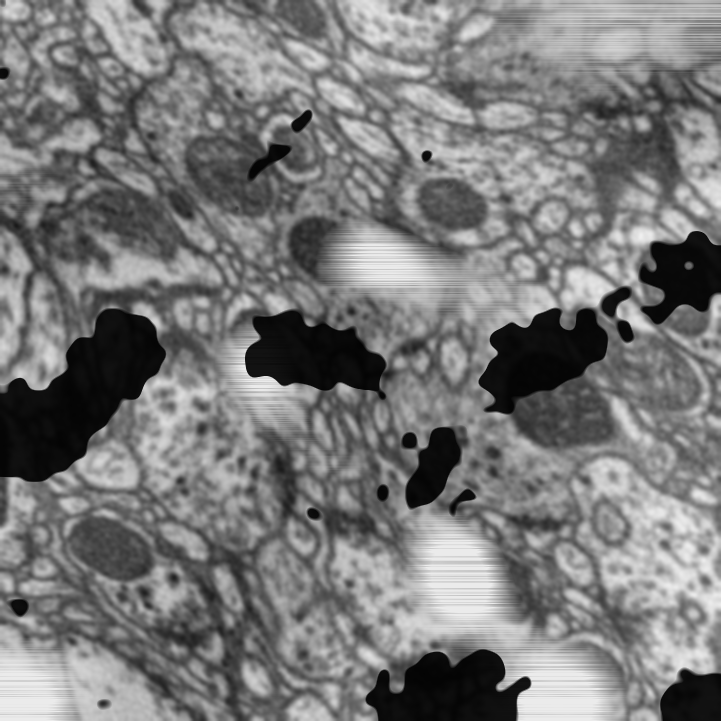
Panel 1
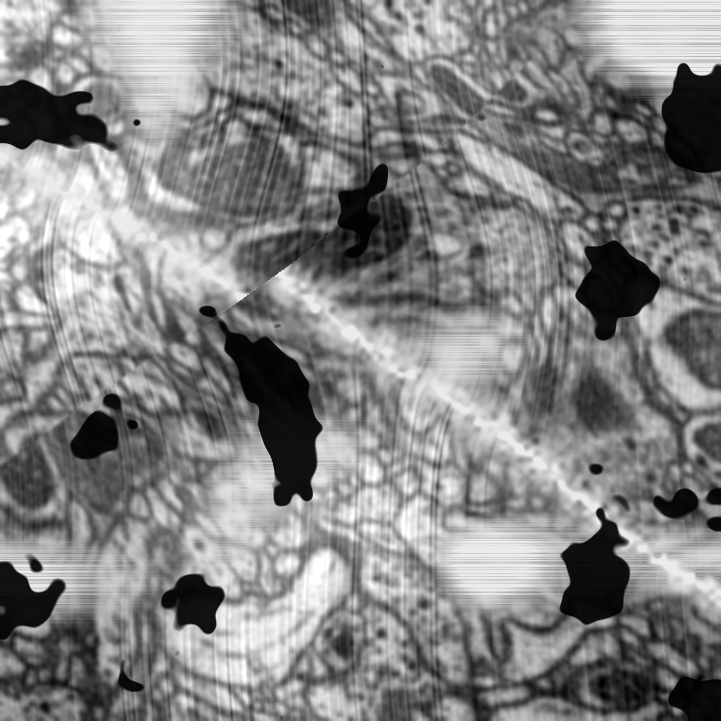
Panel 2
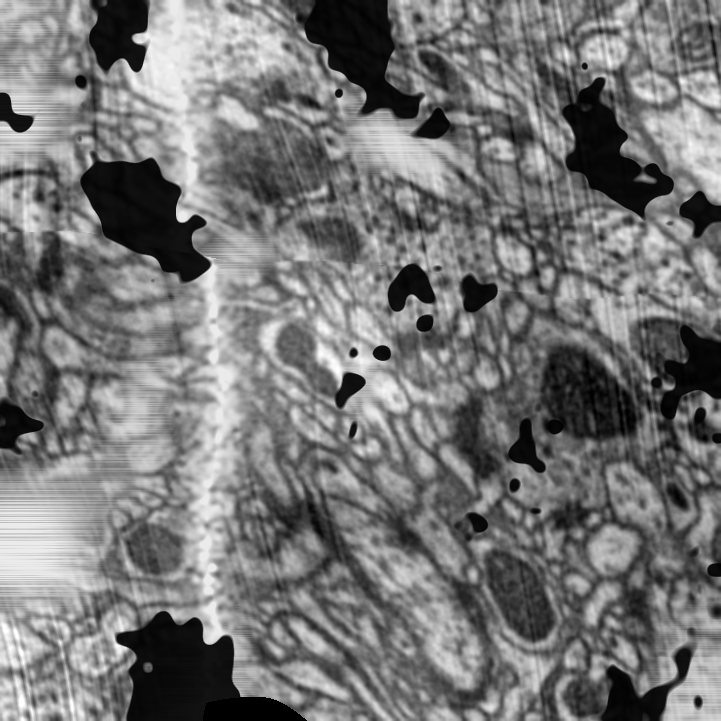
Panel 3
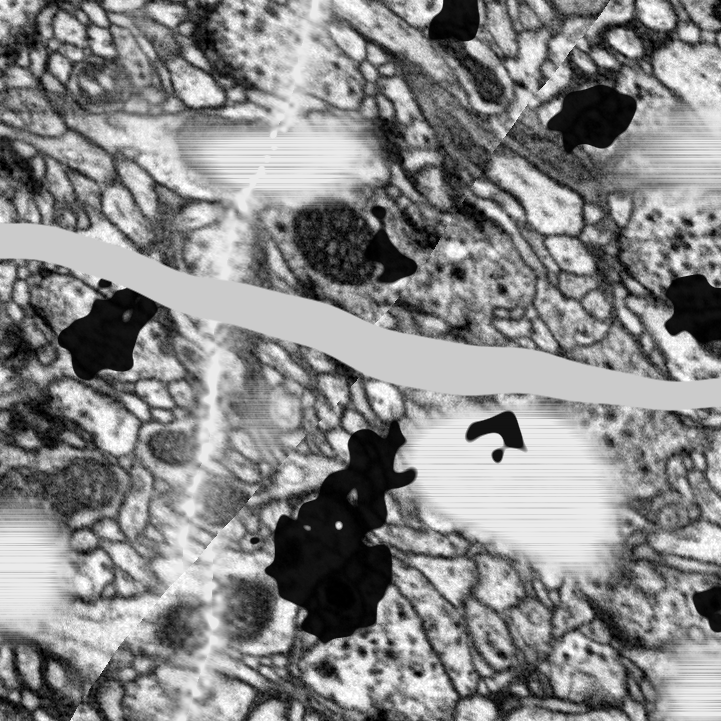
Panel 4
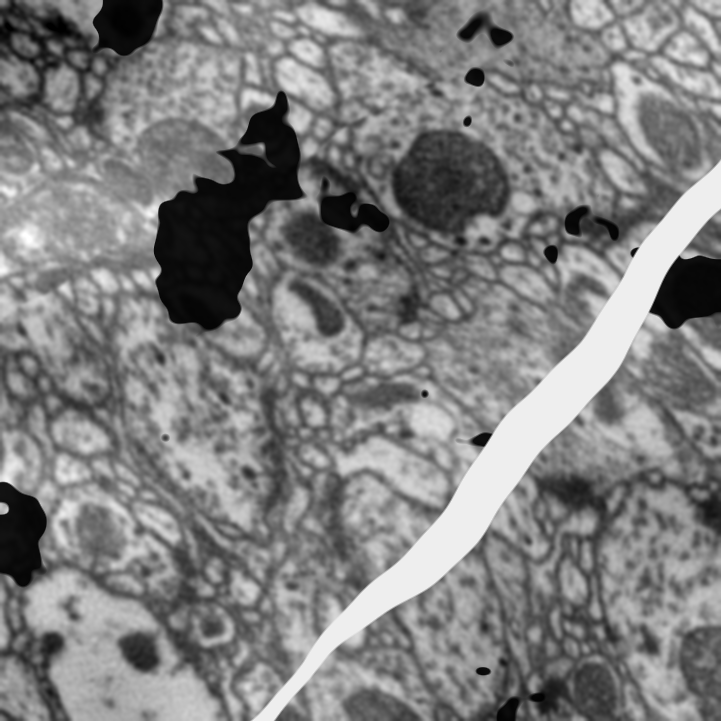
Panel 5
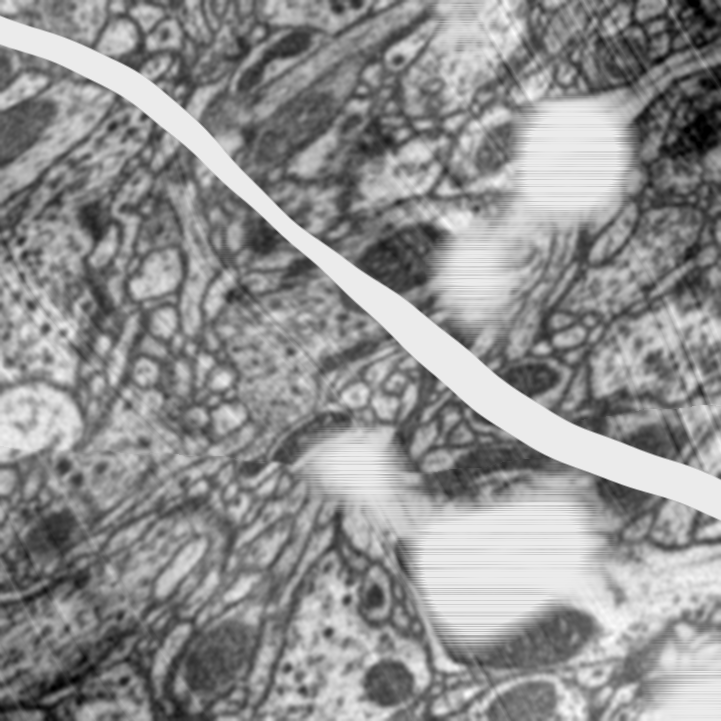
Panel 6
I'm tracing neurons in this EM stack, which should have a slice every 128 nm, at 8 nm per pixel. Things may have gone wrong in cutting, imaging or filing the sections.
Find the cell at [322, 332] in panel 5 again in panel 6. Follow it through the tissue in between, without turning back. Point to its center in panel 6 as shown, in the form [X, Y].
[355, 396]

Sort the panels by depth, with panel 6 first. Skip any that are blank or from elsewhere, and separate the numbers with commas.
6, 4, 2, 3, 1, 5

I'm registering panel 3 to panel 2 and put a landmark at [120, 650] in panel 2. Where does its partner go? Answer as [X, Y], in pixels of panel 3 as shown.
[124, 621]

